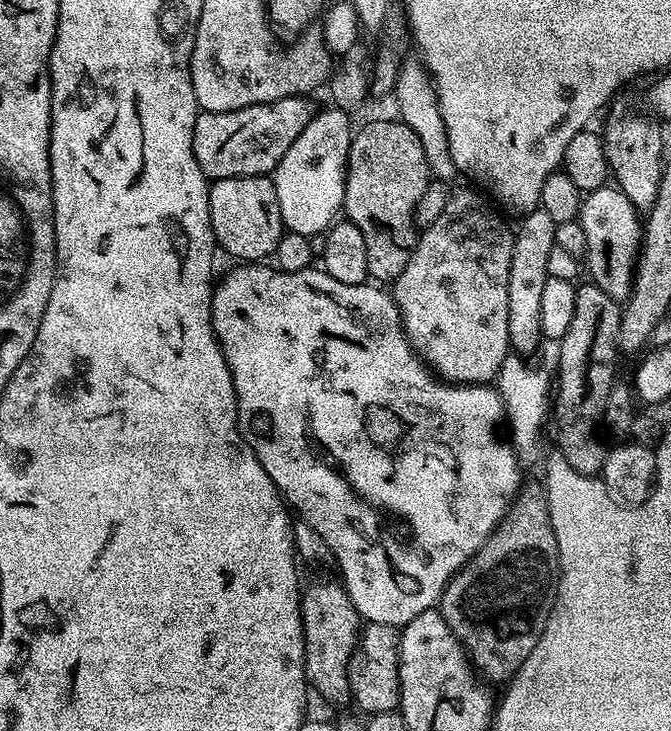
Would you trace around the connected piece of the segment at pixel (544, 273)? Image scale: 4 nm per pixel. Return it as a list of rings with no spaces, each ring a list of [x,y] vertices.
[[[542,210],[529,212],[514,232],[510,282],[508,283],[508,342],[517,353],[528,354],[540,336],[540,302],[542,286],[549,274],[546,262],[552,245],[556,242],[556,223]]]

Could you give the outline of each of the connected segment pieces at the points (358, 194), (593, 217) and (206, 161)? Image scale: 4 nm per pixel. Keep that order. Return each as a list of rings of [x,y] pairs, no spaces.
[[[399,119],[372,120],[364,129],[357,131],[352,138],[348,151],[348,167],[344,177],[343,215],[351,220],[358,230],[362,230],[362,239],[366,241],[366,266],[368,275],[373,281],[391,282],[406,266],[412,249],[416,247],[418,229],[416,227],[416,207],[418,198],[422,198],[422,190],[426,190],[430,173],[426,154],[422,150],[422,142],[418,142],[418,134],[410,130]]]
[[[605,186],[587,193],[580,202],[579,222],[586,232],[586,250],[583,259],[586,261],[586,272],[589,272],[591,283],[597,284],[610,298],[620,302],[632,290],[632,282],[636,275],[636,266],[642,247],[642,216],[638,209],[626,198],[626,194],[615,186]]]
[[[301,94],[287,96],[272,104],[246,106],[242,110],[197,111],[192,149],[205,177],[214,181],[239,176],[266,176],[275,172],[282,154],[294,146],[294,138],[298,138],[316,117],[317,105],[312,105],[308,99],[307,95]]]

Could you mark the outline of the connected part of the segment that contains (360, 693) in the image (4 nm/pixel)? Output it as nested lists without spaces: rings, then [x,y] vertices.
[[[365,623],[360,629],[356,649],[348,659],[348,690],[351,703],[357,704],[364,714],[390,712],[400,702],[400,632],[391,624]]]

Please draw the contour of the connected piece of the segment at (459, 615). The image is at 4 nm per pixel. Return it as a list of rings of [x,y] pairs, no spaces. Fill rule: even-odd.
[[[525,483],[520,491],[516,493],[516,499],[509,504],[508,511],[505,512],[504,519],[500,521],[500,525],[488,536],[488,541],[468,559],[468,563],[460,571],[452,575],[452,580],[444,588],[444,593],[440,595],[438,610],[444,615],[446,626],[450,626],[452,633],[463,644],[464,650],[468,654],[468,659],[472,661],[472,667],[476,669],[477,673],[485,681],[491,682],[493,685],[495,685],[494,683],[503,685],[511,680],[514,673],[522,666],[522,662],[526,662],[526,658],[530,658],[530,650],[534,650],[534,646],[538,646],[538,638],[546,626],[548,615],[552,613],[552,603],[556,600],[556,584],[559,581],[560,559],[558,558],[558,542],[554,538],[554,526],[550,526],[548,493],[543,483]]]

